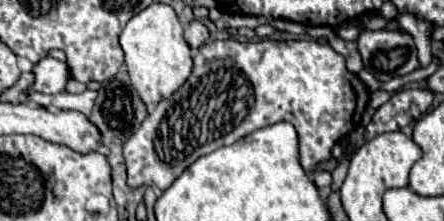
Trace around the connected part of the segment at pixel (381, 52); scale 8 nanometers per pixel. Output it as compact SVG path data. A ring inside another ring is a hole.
M396 30L364 32L356 44L364 62L364 70L382 82L388 82L394 76L410 74L420 66L410 34Z

